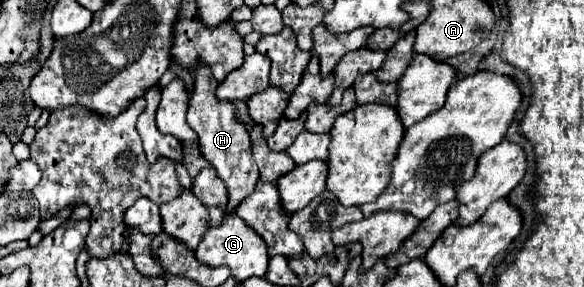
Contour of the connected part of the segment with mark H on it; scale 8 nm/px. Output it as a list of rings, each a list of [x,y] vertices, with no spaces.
[[[196,65],[196,69],[192,69],[192,75],[194,75],[194,89],[190,97],[188,125],[198,135],[202,155],[208,157],[218,177],[228,187],[228,197],[230,197],[228,213],[232,213],[236,205],[254,191],[254,185],[258,181],[258,169],[256,169],[256,161],[252,161],[252,145],[248,141],[248,129],[242,121],[238,121],[236,105],[232,101],[220,101],[216,97],[218,83],[214,81],[208,65]]]

